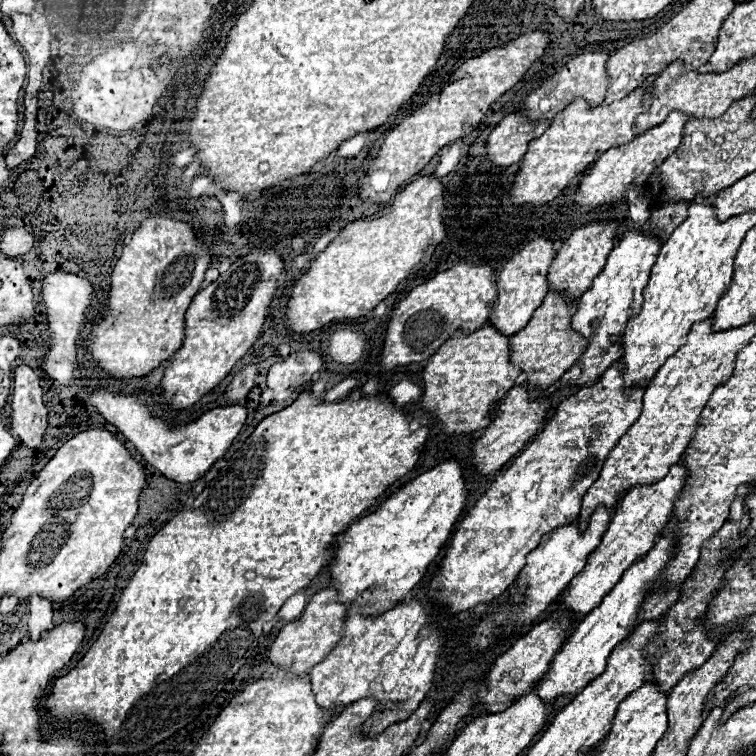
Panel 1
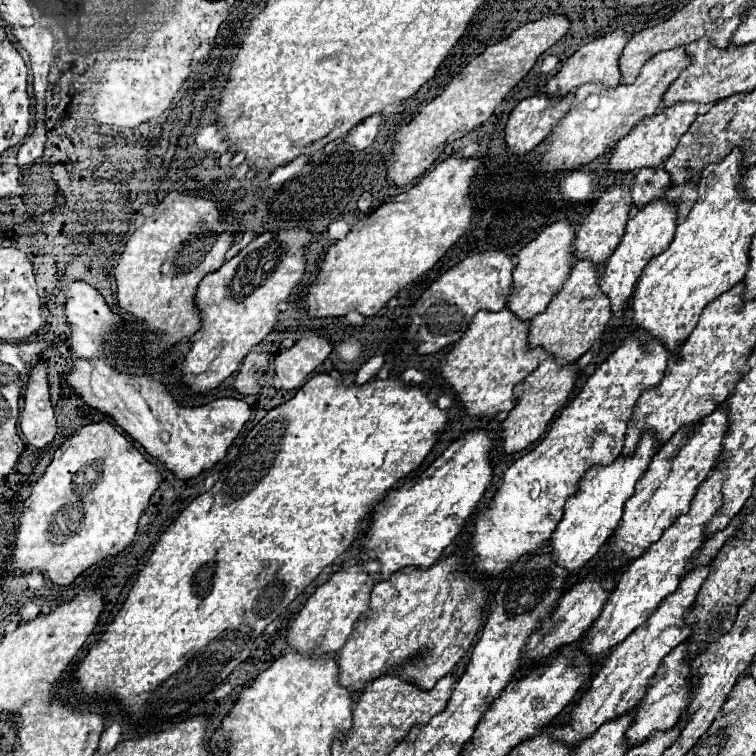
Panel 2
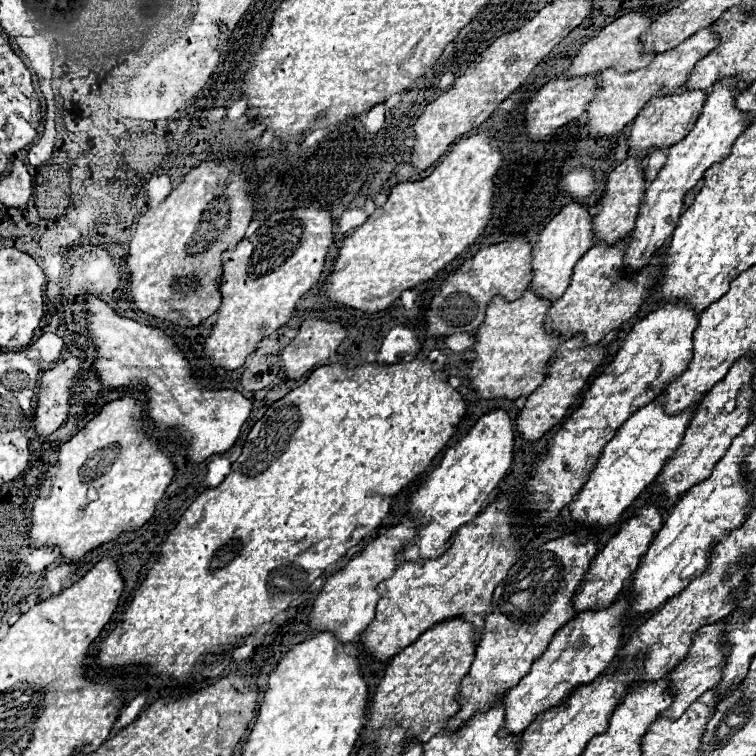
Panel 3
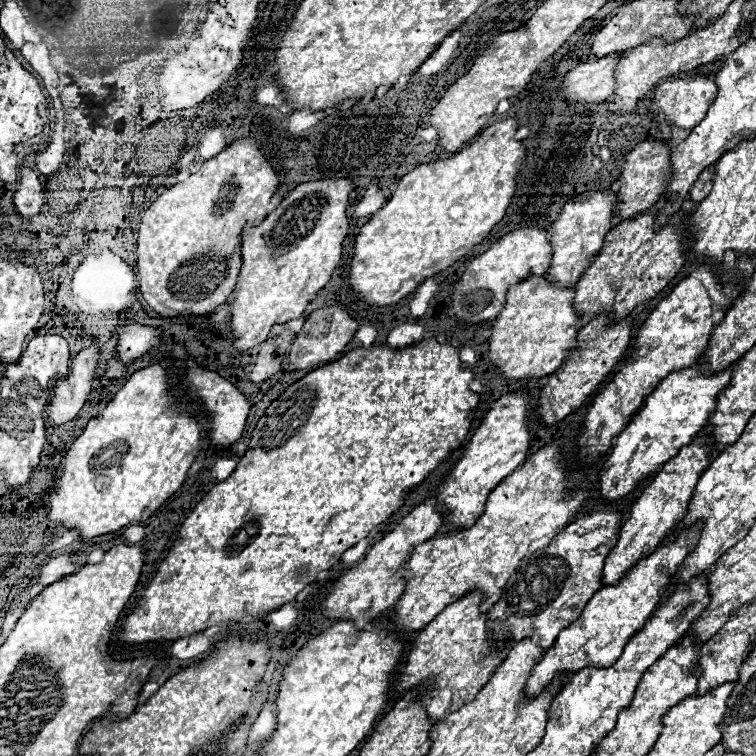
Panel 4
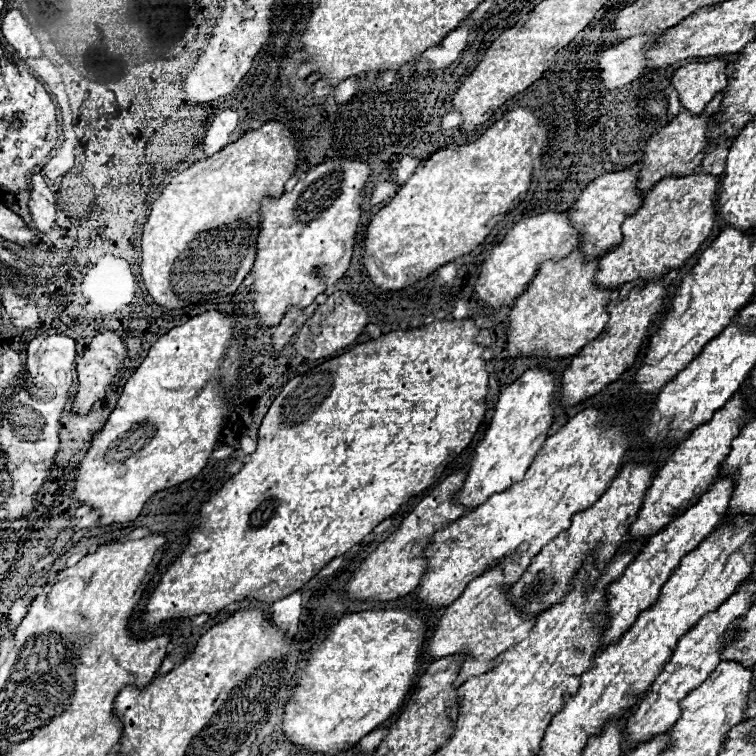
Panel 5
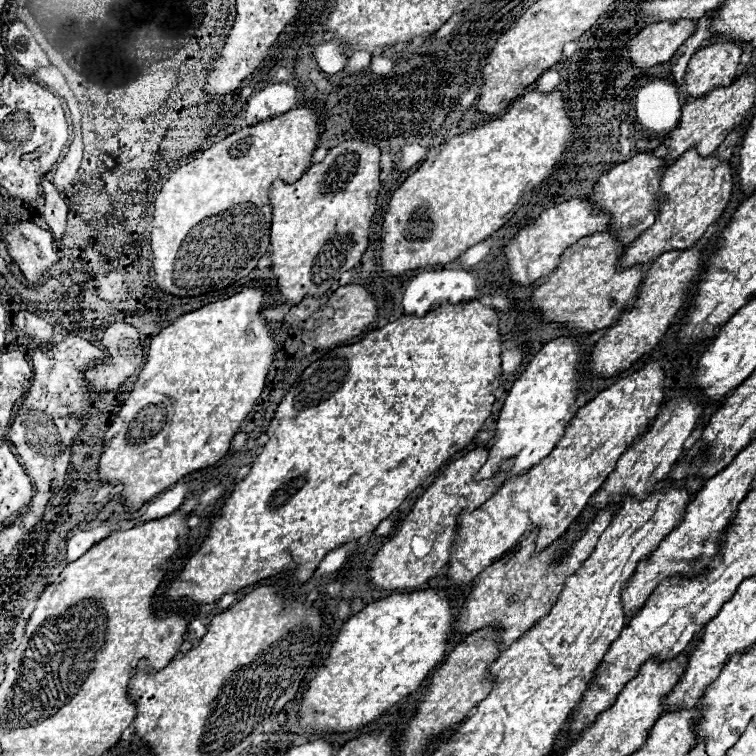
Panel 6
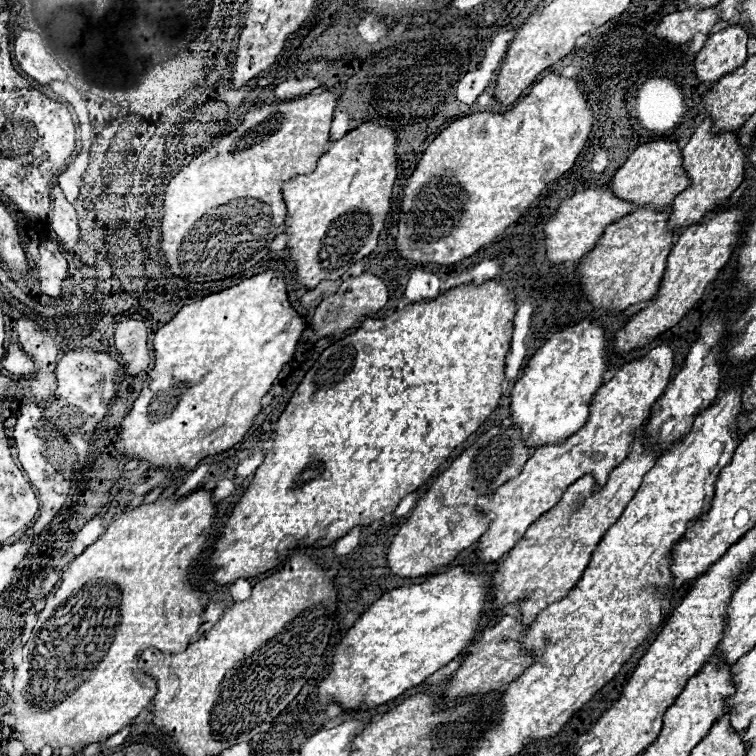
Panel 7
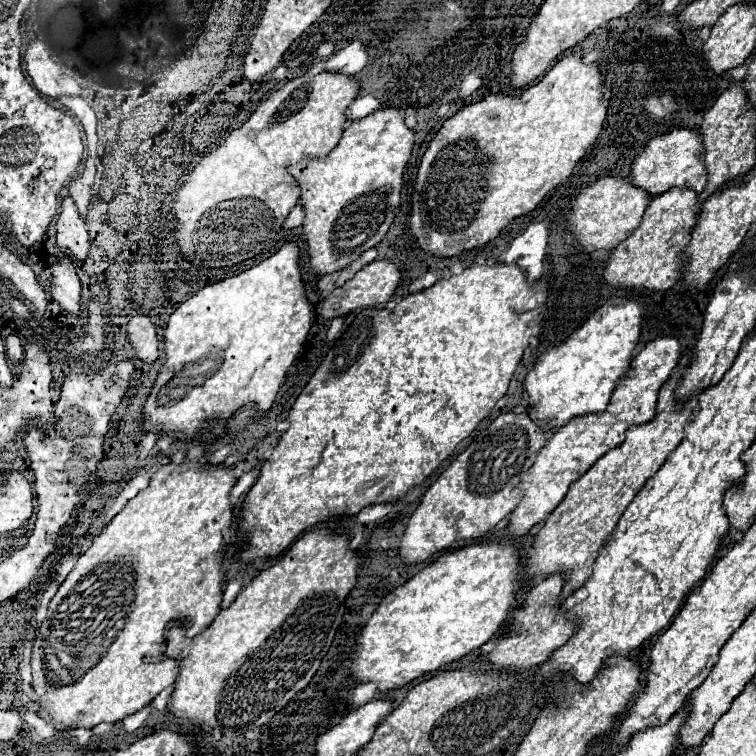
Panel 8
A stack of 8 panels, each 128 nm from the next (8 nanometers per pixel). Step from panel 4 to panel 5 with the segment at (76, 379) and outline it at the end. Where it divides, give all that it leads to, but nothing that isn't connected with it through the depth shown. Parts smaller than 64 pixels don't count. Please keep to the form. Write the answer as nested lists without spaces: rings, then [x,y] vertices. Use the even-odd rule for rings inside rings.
[[[114,332],[98,334],[76,364],[78,388],[70,412],[86,414],[92,404],[104,398],[114,374],[126,358],[124,342]]]

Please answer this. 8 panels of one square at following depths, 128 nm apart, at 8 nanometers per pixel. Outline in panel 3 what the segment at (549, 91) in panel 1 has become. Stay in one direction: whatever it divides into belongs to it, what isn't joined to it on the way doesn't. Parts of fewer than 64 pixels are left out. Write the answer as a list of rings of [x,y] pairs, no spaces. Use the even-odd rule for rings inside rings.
[[[630,12],[630,14],[624,14],[622,18],[618,18],[616,22],[608,24],[596,38],[592,38],[590,42],[586,42],[586,44],[580,48],[580,52],[578,52],[576,58],[572,60],[572,66],[564,72],[564,78],[590,76],[590,74],[602,72],[604,68],[614,68],[614,70],[620,72],[620,74],[634,72],[636,68],[644,68],[644,64],[648,64],[648,60],[650,60],[654,54],[648,54],[648,56],[642,56],[642,54],[640,54],[640,50],[638,50],[638,48],[640,48],[640,34],[650,28],[652,20],[654,20],[654,18],[648,18],[648,16]]]

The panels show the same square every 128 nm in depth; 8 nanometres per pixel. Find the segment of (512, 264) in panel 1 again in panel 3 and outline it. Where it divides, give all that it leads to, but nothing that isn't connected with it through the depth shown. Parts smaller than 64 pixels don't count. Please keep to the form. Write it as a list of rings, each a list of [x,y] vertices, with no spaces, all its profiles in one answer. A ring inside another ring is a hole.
[[[568,204],[554,216],[554,220],[540,232],[532,244],[532,282],[530,288],[544,300],[556,300],[564,294],[570,284],[572,268],[592,248],[592,216],[580,204]]]

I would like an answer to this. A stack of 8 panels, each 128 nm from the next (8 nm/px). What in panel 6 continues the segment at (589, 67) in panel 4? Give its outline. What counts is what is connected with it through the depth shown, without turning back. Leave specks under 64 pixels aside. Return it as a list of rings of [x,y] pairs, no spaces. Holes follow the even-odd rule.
[[[690,20],[658,22],[640,30],[628,44],[628,62],[636,68],[652,68],[674,56],[680,44],[684,44],[696,32],[696,24]]]

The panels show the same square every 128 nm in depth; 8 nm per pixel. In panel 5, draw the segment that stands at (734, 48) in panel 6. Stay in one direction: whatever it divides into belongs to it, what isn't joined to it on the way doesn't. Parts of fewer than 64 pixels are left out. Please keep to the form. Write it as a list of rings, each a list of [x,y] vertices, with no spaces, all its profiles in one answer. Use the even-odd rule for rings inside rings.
[[[714,58],[712,62],[694,62],[694,64],[686,64],[686,66],[680,66],[674,76],[672,76],[672,86],[676,88],[678,92],[678,100],[682,104],[684,110],[688,110],[690,114],[700,114],[706,104],[726,88],[726,62],[722,58]]]

